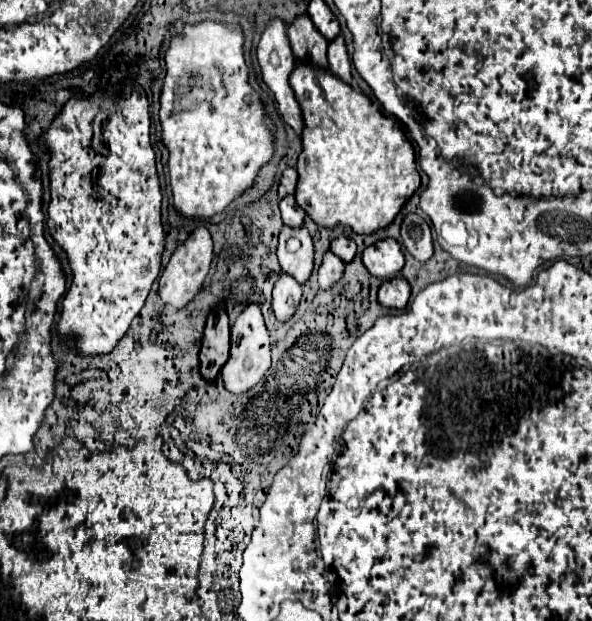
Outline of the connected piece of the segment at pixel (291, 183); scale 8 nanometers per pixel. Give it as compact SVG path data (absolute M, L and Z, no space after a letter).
M287 168L281 176L281 184L279 184L279 198L285 198L289 194L295 194L297 190L297 170L295 168Z

